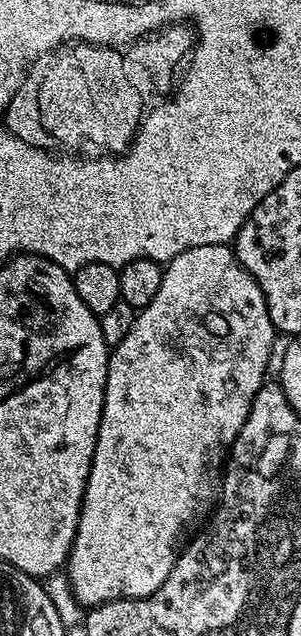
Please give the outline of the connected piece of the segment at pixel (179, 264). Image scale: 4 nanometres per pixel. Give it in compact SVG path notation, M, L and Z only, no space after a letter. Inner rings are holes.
M190 244L187 251L177 252L164 266L155 299L151 299L151 303L147 303L147 307L138 312L131 331L127 331L127 339L123 339L123 343L112 346L109 354L105 402L101 412L97 446L87 479L85 498L81 504L75 539L67 562L69 583L73 588L73 594L77 596L82 606L92 607L108 601L120 601L122 597L146 597L159 591L159 587L163 587L167 575L171 575L171 567L175 567L178 557L181 556L181 550L206 524L207 518L212 514L219 500L218 490L223 480L223 462L229 450L233 448L235 439L251 411L251 403L255 395L266 380L267 355L271 355L274 336L275 330L269 318L263 291L259 283L255 283L252 275L238 263L236 252L228 244Z

